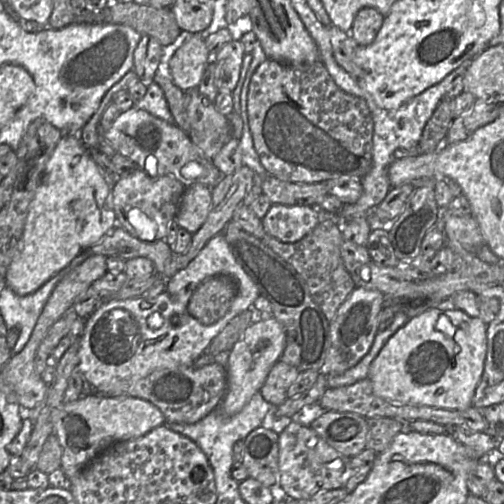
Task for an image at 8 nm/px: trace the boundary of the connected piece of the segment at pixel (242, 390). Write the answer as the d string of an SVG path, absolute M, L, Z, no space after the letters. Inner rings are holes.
M274 317L261 319L245 330L242 338L228 353L225 367L227 391L217 407L224 415L231 417L239 413L250 398L260 390L274 364L281 359L285 344L285 330Z

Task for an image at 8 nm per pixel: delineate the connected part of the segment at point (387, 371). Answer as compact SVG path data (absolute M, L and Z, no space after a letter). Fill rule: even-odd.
M433 308L410 318L389 338L372 362L368 378L373 392L395 405L428 406L439 409L466 410L481 379L487 352L487 325L459 309Z

